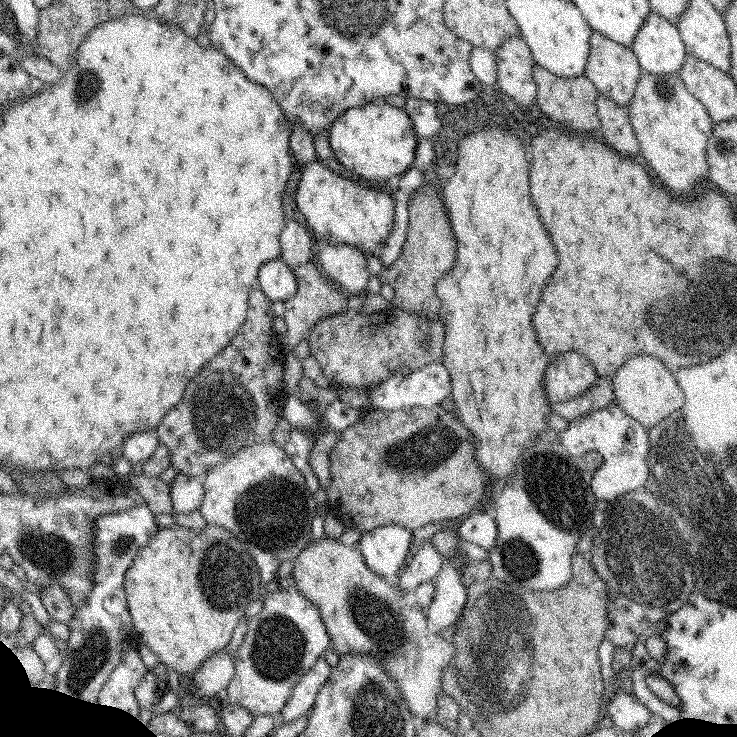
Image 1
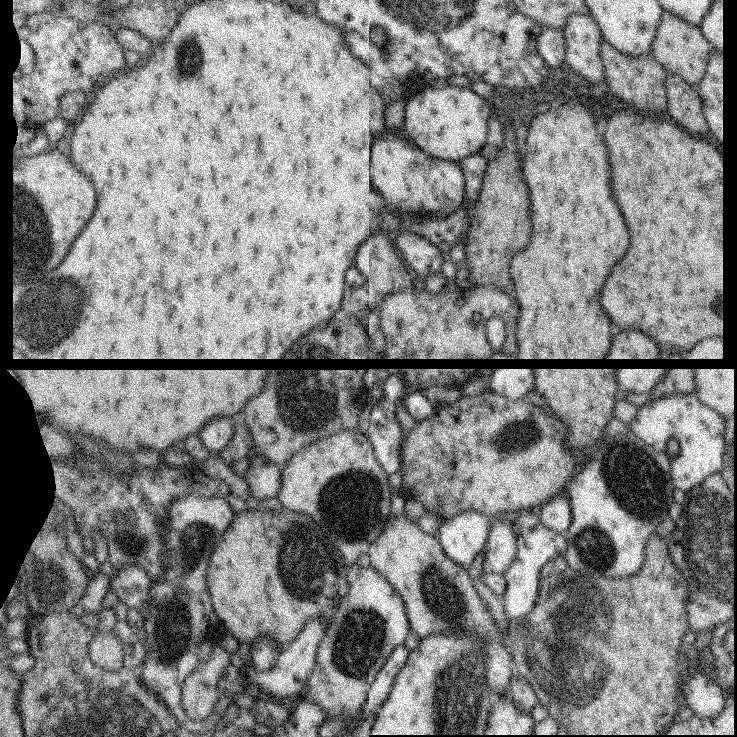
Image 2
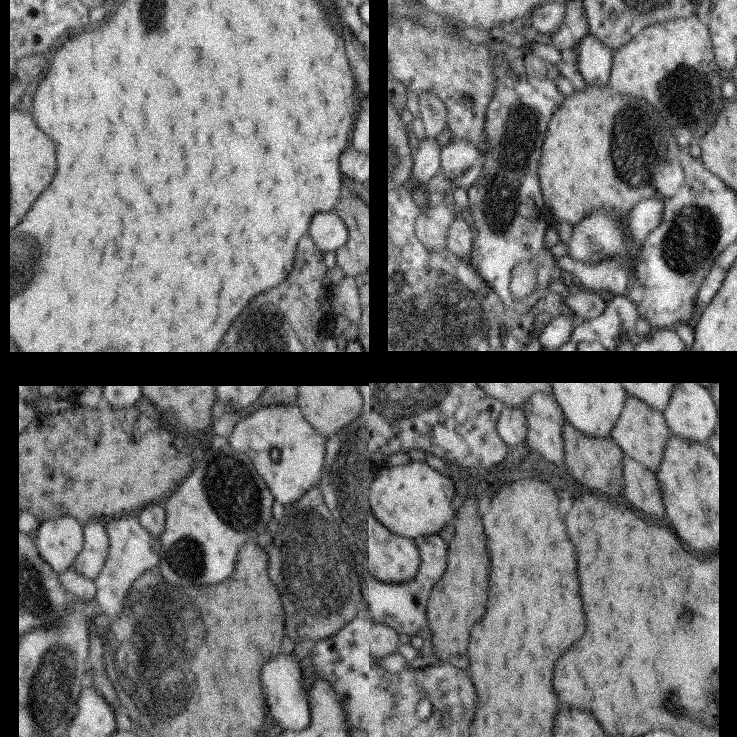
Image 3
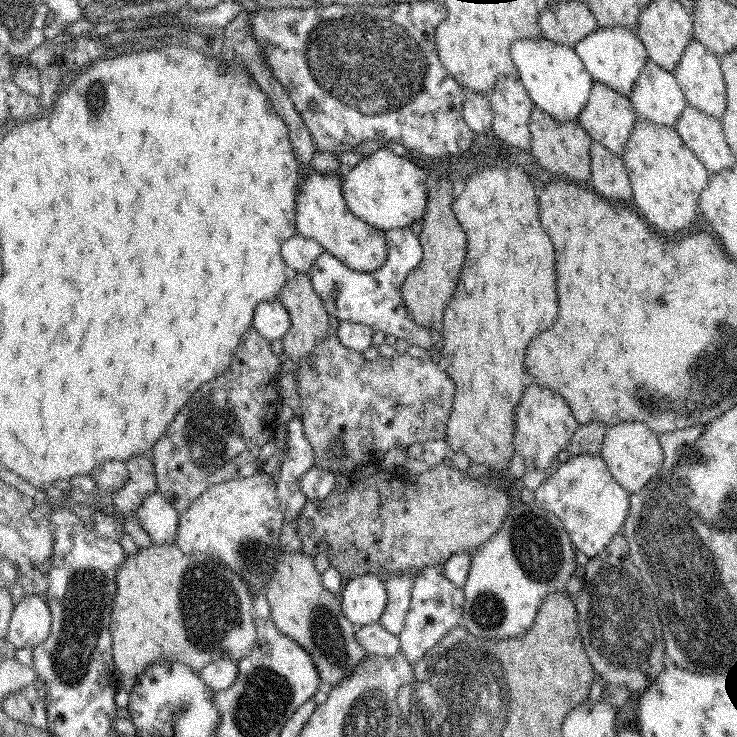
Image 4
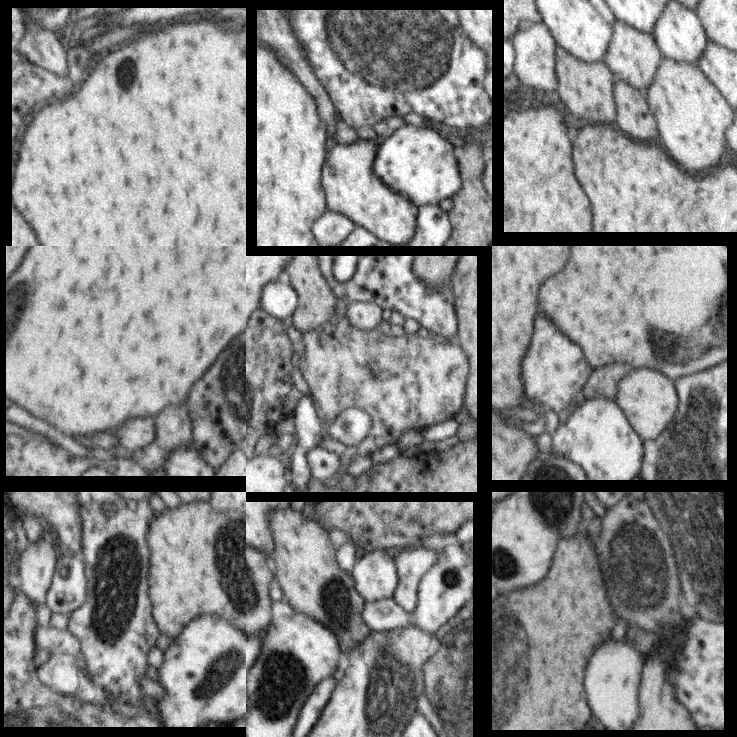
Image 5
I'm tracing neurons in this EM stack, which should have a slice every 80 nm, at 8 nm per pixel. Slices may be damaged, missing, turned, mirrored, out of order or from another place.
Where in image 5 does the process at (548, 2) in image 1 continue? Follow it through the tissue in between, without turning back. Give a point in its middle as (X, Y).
(580, 21)

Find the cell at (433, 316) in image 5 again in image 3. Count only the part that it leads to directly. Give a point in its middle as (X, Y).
(404, 607)

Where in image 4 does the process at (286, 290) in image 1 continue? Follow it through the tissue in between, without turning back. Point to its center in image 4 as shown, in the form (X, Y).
(272, 319)

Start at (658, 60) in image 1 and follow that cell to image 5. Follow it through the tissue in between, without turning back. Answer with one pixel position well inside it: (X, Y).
(679, 34)

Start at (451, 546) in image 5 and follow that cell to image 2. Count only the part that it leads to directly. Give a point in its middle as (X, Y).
(538, 545)

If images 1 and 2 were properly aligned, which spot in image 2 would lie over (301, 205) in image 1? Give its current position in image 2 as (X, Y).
(371, 188)

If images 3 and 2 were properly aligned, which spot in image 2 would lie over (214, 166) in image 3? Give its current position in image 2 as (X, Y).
(259, 196)

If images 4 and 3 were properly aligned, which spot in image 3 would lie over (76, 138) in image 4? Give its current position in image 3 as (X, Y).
(135, 42)

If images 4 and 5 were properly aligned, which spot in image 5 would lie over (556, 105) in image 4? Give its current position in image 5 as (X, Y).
(581, 54)

